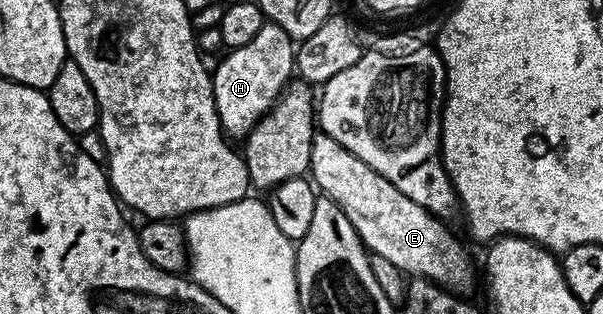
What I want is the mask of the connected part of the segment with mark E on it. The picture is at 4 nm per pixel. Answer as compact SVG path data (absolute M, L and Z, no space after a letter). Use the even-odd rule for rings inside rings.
M322 132L316 133L313 140L309 174L314 185L349 216L349 224L353 224L371 254L385 256L385 260L404 275L433 282L445 290L467 292L463 290L474 284L475 266L458 236L447 227L450 225L430 214L417 200L409 200L409 196L405 196L401 188L393 188L381 172L373 172L365 160L357 160L349 148Z

